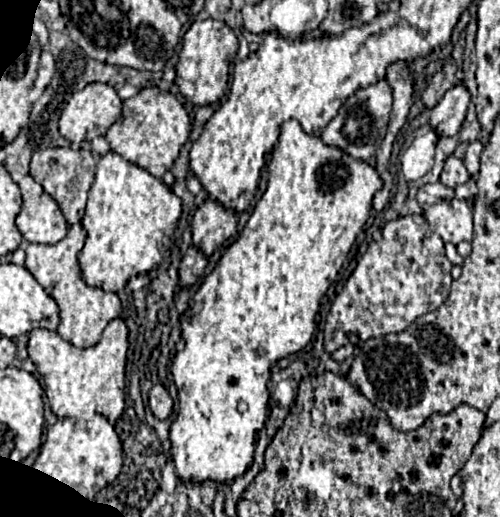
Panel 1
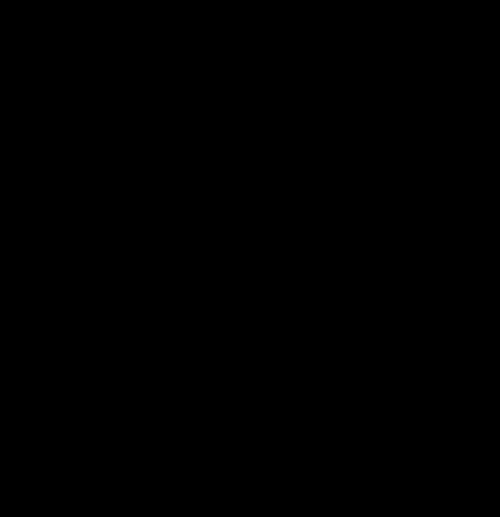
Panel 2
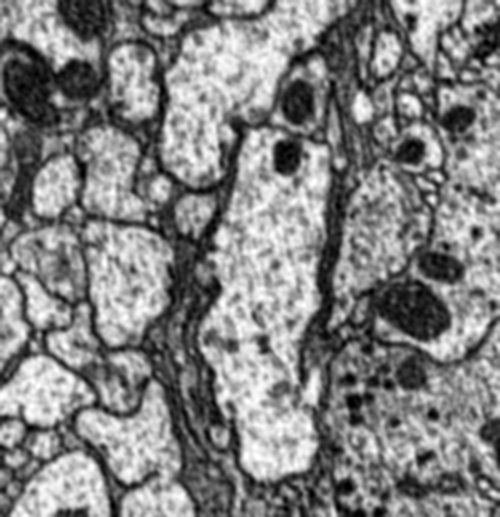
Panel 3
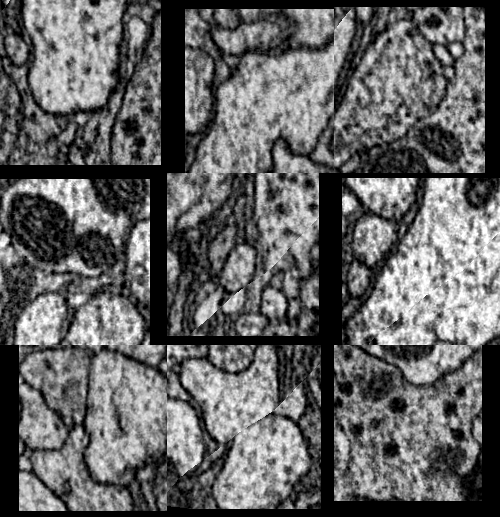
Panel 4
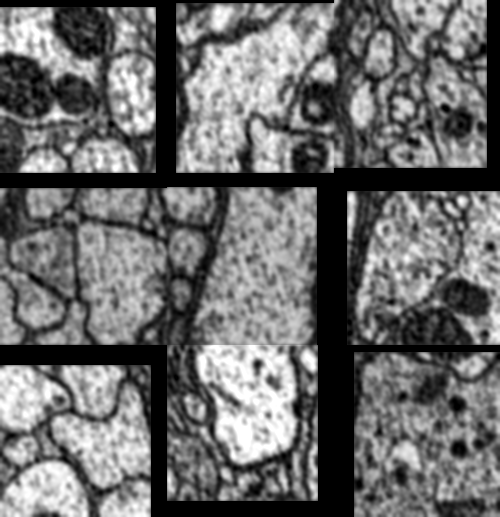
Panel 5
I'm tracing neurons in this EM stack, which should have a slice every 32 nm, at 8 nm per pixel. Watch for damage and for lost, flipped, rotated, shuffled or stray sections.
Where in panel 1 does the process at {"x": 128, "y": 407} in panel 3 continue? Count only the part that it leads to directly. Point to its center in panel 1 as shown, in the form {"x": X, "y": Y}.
{"x": 85, "y": 311}

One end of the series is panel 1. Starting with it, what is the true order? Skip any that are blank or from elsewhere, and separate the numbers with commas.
1, 5, 4, 3

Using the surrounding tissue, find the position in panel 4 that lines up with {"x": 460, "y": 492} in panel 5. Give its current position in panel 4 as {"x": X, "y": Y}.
{"x": 383, "y": 491}

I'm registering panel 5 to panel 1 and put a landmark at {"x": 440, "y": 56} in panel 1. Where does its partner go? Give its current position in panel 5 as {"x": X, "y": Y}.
{"x": 353, "y": 2}

